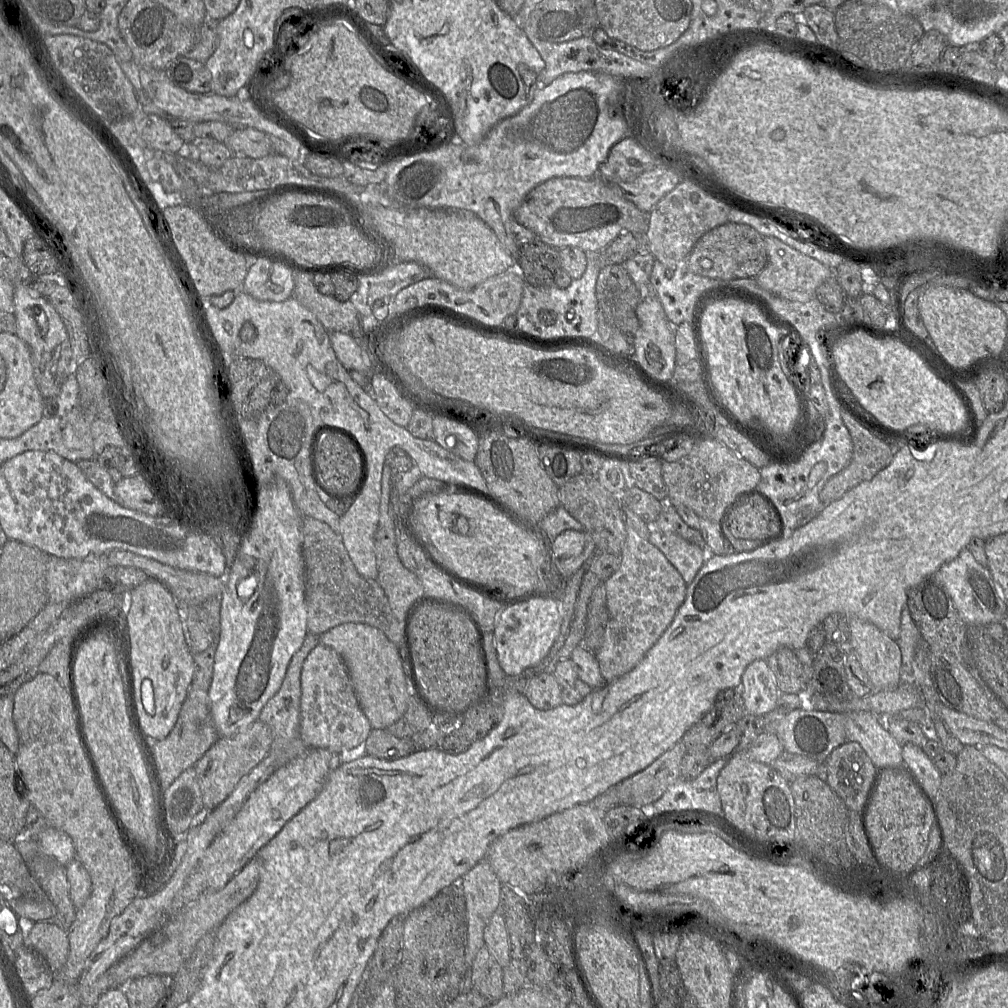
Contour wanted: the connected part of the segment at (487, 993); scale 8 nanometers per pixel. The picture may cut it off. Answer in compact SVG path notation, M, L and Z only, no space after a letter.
M483 946L477 953L471 968L473 989L490 1002L498 1001L503 992L503 969Z

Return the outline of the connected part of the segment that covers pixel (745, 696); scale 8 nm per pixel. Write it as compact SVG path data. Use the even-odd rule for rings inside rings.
M765 659L755 660L746 667L737 691L745 713L753 716L772 711L780 696L774 674Z

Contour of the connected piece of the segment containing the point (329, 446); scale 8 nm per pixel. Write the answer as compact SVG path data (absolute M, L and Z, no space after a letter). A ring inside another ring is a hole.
M322 432L315 444L315 471L321 485L335 494L351 492L360 473L360 459L354 446L342 434Z

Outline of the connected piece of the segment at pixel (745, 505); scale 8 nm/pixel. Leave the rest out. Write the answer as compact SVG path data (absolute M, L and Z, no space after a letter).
M752 495L738 505L722 526L735 552L753 551L782 538L780 515L762 497Z

